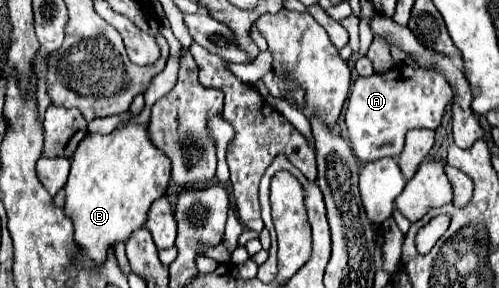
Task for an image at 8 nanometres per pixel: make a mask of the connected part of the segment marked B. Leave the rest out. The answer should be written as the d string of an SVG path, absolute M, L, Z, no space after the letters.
M128 123L124 129L114 129L110 135L86 135L80 145L76 147L76 153L70 159L72 169L66 183L66 201L64 201L64 213L74 223L74 241L84 251L88 259L92 259L94 265L102 265L108 257L108 251L116 247L116 243L126 243L130 235L140 229L146 219L150 205L164 195L170 181L170 161L148 141L146 125Z

